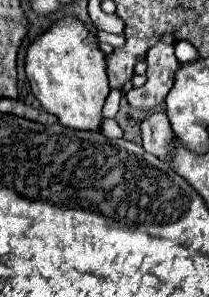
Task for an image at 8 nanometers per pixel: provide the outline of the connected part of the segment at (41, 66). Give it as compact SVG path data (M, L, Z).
M64 17L58 19L50 25L48 31L44 31L42 35L38 35L28 47L26 47L26 77L30 81L32 93L36 95L36 99L40 101L40 105L58 117L58 121L66 127L74 127L74 129L98 129L100 121L102 121L102 105L104 99L110 93L108 87L108 61L106 61L106 53L100 49L100 41L96 39L96 35L90 33L90 29L86 27L84 21L80 21L78 17Z

